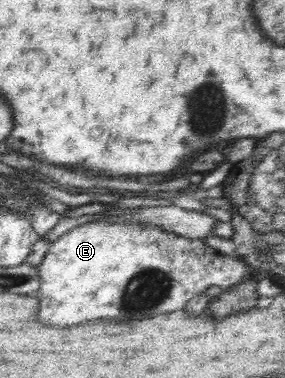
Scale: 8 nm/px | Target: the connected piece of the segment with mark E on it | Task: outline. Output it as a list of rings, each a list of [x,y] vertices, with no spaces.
[[[86,223],[74,227],[48,246],[42,262],[36,266],[38,273],[36,318],[42,324],[56,328],[70,328],[92,320],[118,320],[132,322],[152,318],[164,312],[182,310],[194,296],[205,293],[211,286],[227,291],[251,276],[242,261],[217,253],[202,239],[184,237],[162,231],[156,227],[133,225],[106,225]]]

